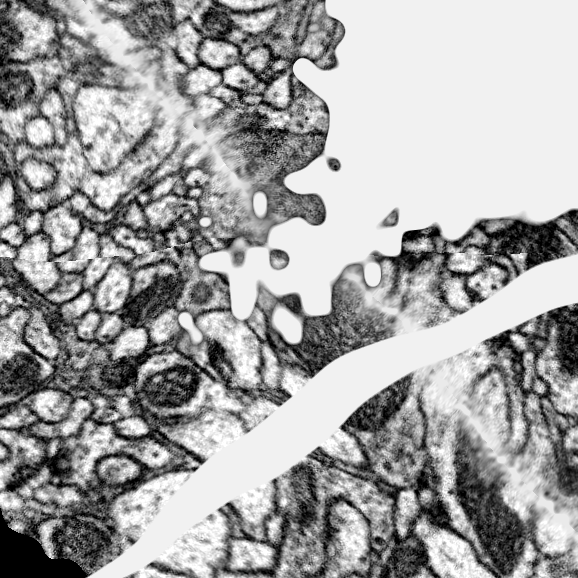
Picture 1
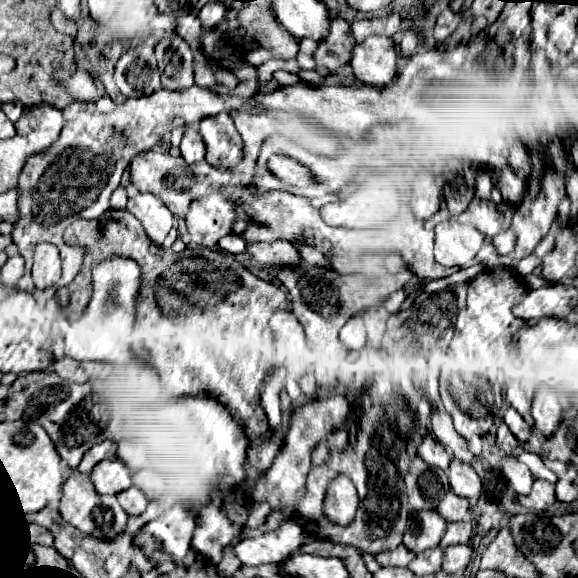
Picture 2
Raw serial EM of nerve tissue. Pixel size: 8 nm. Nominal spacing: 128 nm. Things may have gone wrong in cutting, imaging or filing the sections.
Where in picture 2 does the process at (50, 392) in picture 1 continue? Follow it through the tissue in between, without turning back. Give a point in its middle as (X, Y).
(519, 475)

